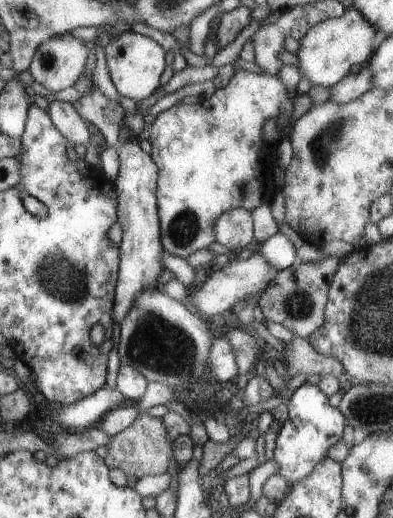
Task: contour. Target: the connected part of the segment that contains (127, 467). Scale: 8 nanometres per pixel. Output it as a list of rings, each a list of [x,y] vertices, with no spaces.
[[[145,411],[137,413],[133,422],[121,432],[109,436],[105,448],[105,464],[109,468],[119,468],[126,476],[135,479],[145,475],[163,474],[167,470],[167,462],[171,460],[171,444],[167,440],[167,432],[161,424],[161,418],[151,417]]]

